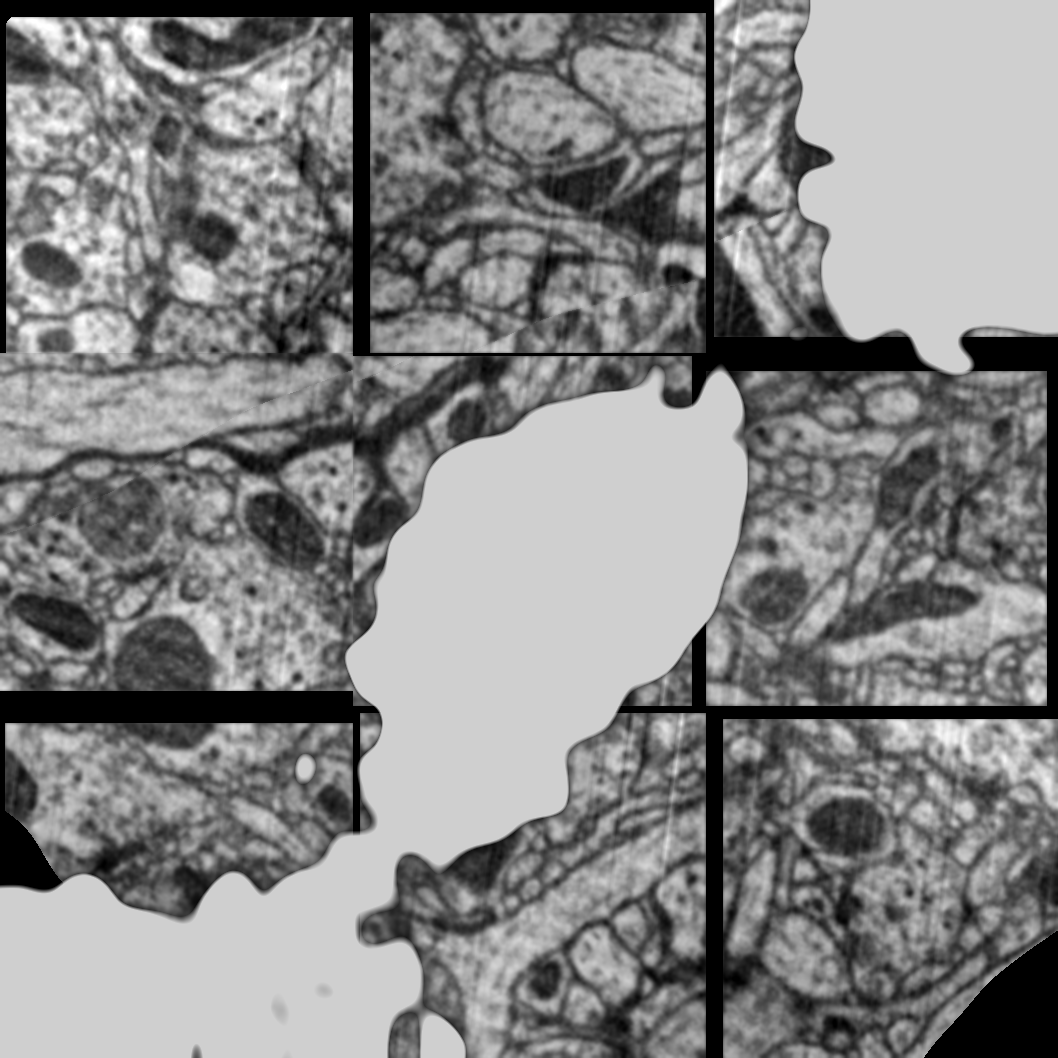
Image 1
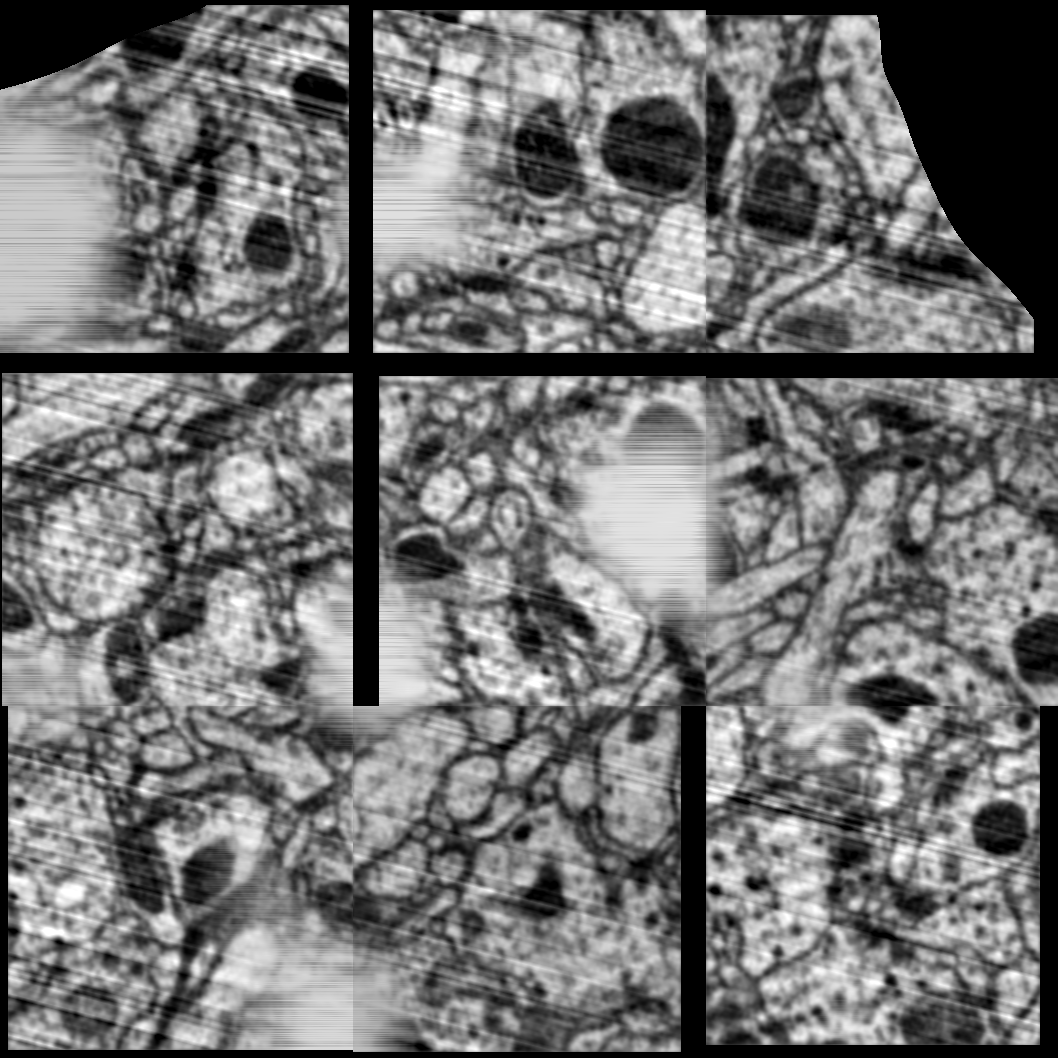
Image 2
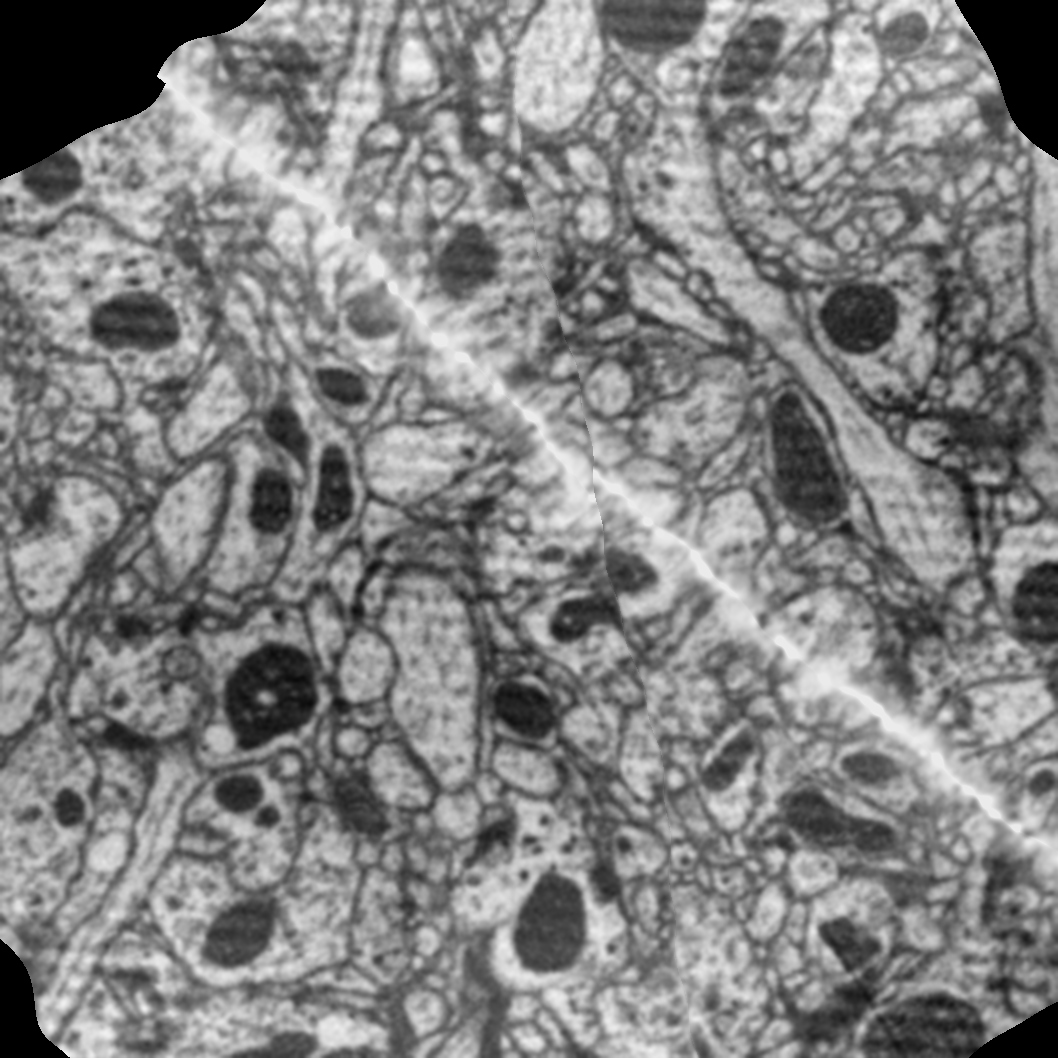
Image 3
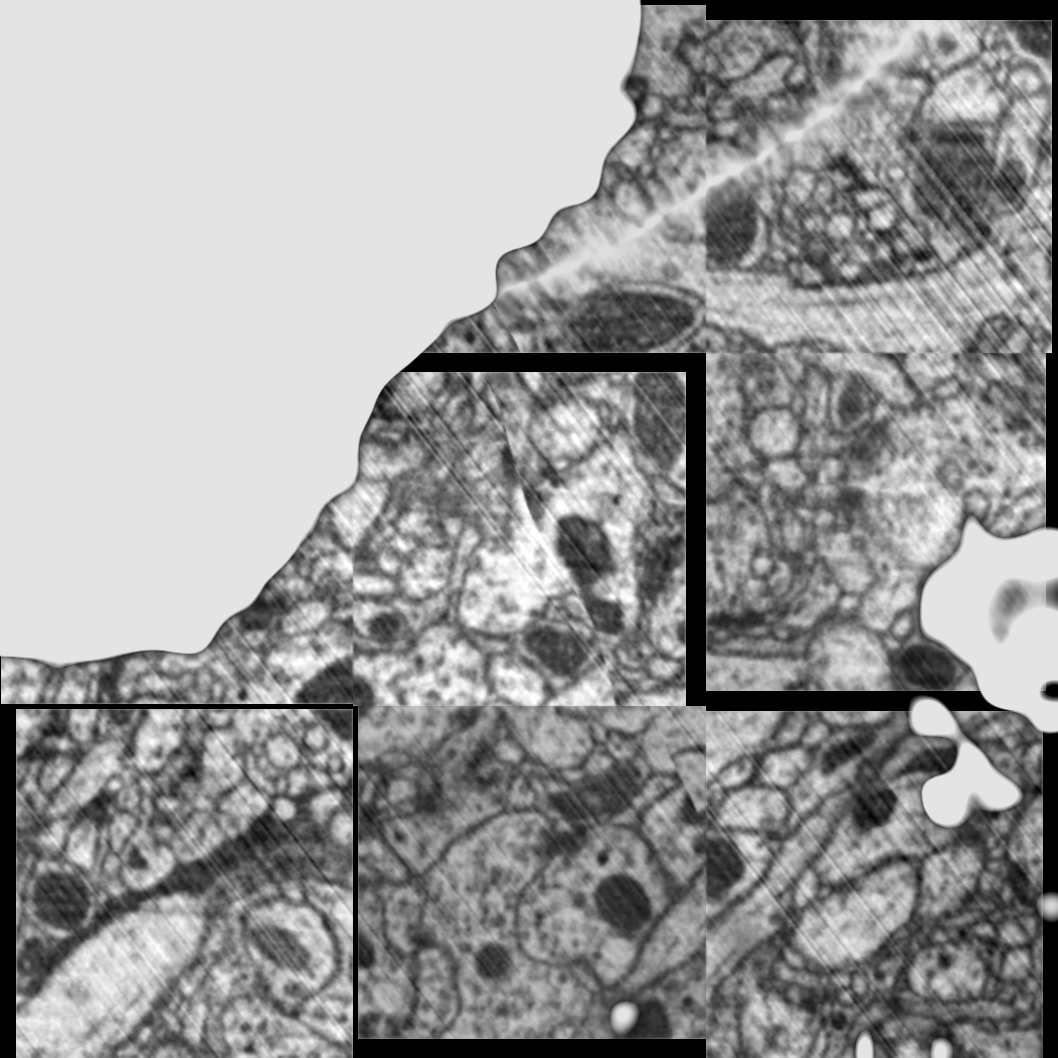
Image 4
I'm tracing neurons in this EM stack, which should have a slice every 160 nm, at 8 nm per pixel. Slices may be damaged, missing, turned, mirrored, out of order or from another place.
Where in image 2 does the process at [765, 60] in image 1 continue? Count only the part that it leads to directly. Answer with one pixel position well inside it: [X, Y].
[790, 604]

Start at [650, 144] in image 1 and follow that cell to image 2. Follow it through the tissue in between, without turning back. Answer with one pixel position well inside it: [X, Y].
[747, 675]

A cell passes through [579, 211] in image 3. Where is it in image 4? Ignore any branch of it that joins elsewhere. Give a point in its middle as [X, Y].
[932, 361]

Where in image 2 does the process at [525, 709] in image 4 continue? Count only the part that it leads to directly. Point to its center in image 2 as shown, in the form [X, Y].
[396, 875]

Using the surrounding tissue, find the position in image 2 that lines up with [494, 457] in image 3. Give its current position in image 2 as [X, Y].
[553, 579]

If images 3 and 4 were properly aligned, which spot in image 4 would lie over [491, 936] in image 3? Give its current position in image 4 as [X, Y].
[380, 742]

